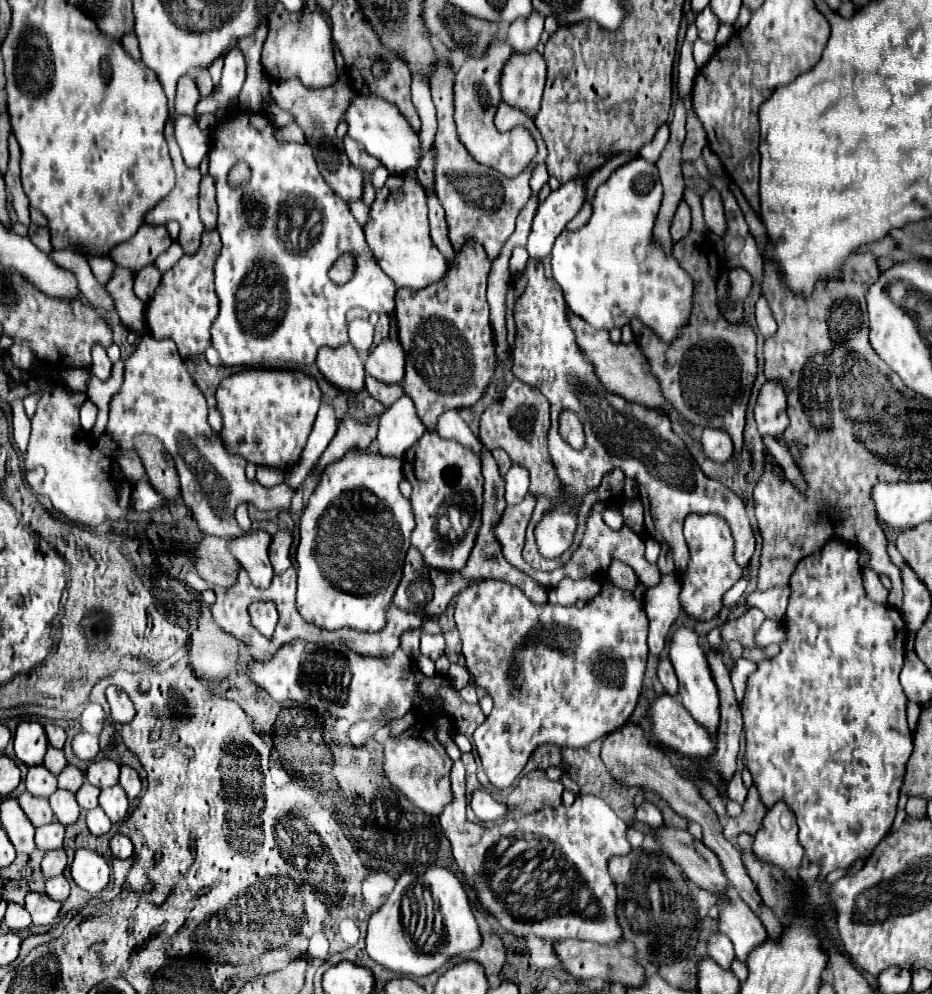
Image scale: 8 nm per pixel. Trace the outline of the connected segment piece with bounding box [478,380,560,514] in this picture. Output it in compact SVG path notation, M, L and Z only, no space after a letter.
M514 380L506 386L502 400L488 406L480 420L480 442L488 448L504 448L514 464L526 468L530 472L530 492L538 498L536 512L544 512L548 502L552 502L558 492L558 482L554 474L554 466L548 456L546 434L550 428L550 404L538 388L526 386L522 380Z

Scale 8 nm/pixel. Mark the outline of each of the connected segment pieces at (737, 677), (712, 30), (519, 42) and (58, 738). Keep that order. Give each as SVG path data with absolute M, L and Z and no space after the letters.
M736 659L735 666L730 673L736 699L740 703L745 694L746 680L757 668L757 662L749 659Z
M704 8L702 12L698 12L696 16L696 28L698 28L698 38L704 40L704 42L714 42L714 36L716 36L716 30L720 26L718 18L712 14L710 8Z
M534 12L530 18L512 22L508 30L508 40L512 42L512 48L516 52L528 52L535 48L540 41L542 26L544 26L544 16L540 12Z
M46 722L46 734L48 734L48 742L50 746L54 748L64 748L64 742L66 742L66 732L58 726L58 724L52 724L52 722Z

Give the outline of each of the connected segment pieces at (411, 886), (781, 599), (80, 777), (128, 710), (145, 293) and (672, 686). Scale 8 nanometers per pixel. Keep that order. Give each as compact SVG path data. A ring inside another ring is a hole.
M430 868L424 874L402 872L400 878L396 880L396 886L394 886L392 894L388 896L388 902L384 902L384 906L370 916L368 934L366 934L368 956L372 960L376 960L378 964L382 964L384 968L394 970L394 972L402 972L406 976L426 976L426 974L438 970L450 956L458 956L466 950L474 950L478 944L480 944L480 932L478 932L478 924L474 920L474 914L470 910L466 892L464 892L460 880L452 872L448 872L446 868ZM426 890L430 892L430 904L424 898ZM408 894L414 894L414 906L410 910L410 916L406 916L406 918L410 918L410 926L406 928L404 920L402 920L402 912L404 912L402 910L402 900Z
M772 588L772 590L764 590L764 592L752 592L746 596L746 606L756 606L760 608L766 618L780 622L788 604L788 596L790 596L790 588Z
M66 766L66 770L62 770L62 774L58 774L58 786L70 792L78 792L78 788L84 784L84 774L80 768L76 766Z
M108 686L106 698L108 698L114 722L130 722L136 716L136 708L134 708L134 704L126 692L118 690L116 686Z
M146 266L140 272L136 272L136 282L134 282L134 292L142 302L150 300L150 294L154 294L158 282L160 282L160 272L154 266Z
M660 658L660 662L658 662L658 678L660 678L664 690L670 696L678 694L678 678L676 678L674 666L672 666L672 662L668 658Z

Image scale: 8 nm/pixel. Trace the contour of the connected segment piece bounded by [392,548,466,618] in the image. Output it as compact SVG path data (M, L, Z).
M410 548L408 554L406 554L406 560L404 560L404 576L402 576L402 580L400 580L398 588L396 588L392 604L402 608L402 610L410 610L412 614L418 614L418 616L434 616L434 618L438 618L448 608L448 596L452 598L454 594L464 590L462 578L466 578L466 574L462 574L462 572L430 570L422 562L422 556L418 554L418 550Z

